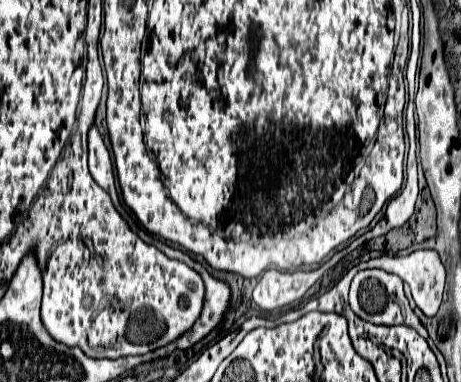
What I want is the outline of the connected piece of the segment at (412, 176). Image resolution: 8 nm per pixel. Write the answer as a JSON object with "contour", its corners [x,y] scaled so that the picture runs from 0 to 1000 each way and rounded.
{"contour":[[[883,346],[883,356],[887,361],[889,385],[881,427],[879,482],[872,487],[868,508],[846,524],[846,534],[842,534],[842,545],[837,545],[837,560],[833,560],[829,576],[811,592],[811,602],[798,602],[798,607],[790,613],[794,628],[833,618],[833,613],[846,607],[850,597],[872,592],[872,586],[898,560],[900,534],[909,508],[907,435],[900,387],[905,356],[900,346]]]}

